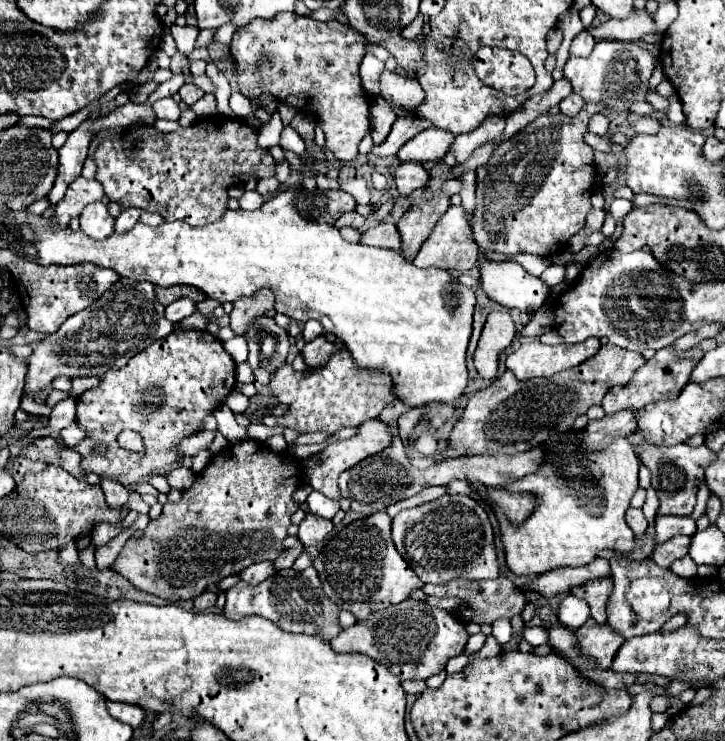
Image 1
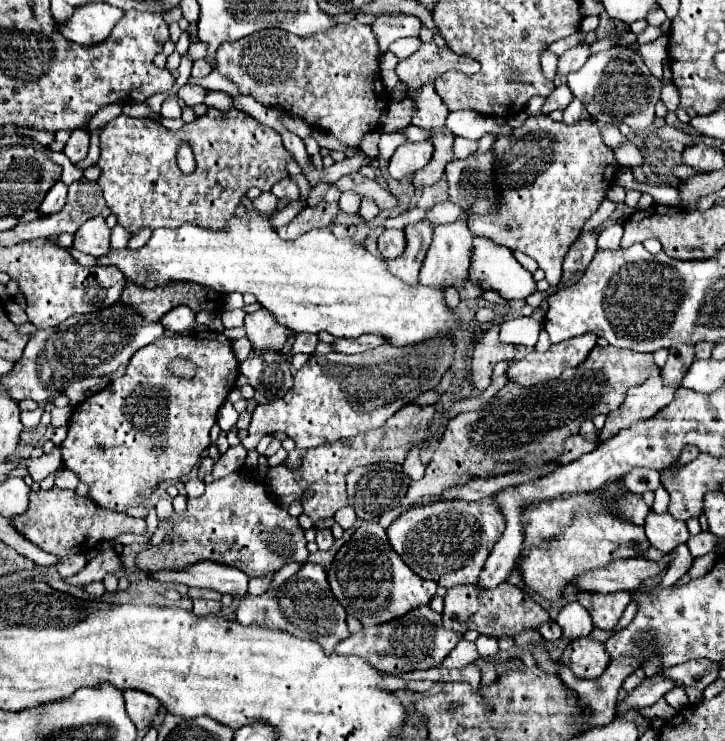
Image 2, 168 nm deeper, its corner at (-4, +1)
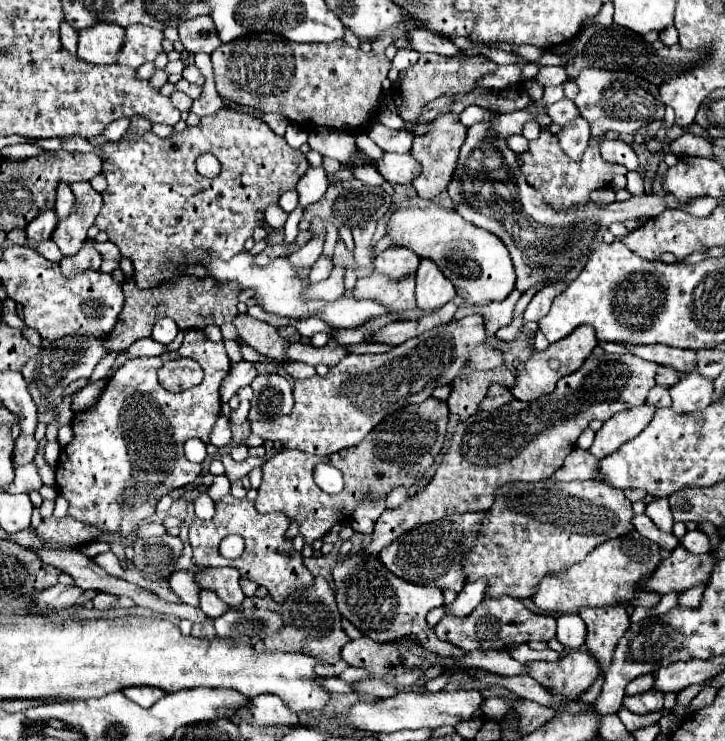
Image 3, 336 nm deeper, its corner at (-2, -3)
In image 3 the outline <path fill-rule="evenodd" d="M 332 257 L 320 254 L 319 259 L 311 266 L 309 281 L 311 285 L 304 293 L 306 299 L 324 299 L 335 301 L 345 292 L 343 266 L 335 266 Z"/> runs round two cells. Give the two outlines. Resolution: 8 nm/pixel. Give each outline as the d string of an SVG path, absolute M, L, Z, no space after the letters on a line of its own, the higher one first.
M324 253L320 254L319 259L311 266L309 281L311 284L316 284L323 279L328 279L330 277L330 272L333 269L334 263L332 261L332 257L328 257L328 255L324 255Z
M333 266L328 279L323 279L318 283L311 284L308 291L304 293L306 299L324 299L325 301L335 301L345 292L343 266Z

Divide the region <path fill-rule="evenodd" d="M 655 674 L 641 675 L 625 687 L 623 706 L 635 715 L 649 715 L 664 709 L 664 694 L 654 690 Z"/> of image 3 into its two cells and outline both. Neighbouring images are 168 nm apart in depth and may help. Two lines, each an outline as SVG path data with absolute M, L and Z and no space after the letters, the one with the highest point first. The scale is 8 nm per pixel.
M655 674L641 675L632 679L625 687L625 696L639 696L641 693L651 691L655 683Z
M652 688L639 696L624 696L623 706L635 715L655 714L664 709L664 694Z

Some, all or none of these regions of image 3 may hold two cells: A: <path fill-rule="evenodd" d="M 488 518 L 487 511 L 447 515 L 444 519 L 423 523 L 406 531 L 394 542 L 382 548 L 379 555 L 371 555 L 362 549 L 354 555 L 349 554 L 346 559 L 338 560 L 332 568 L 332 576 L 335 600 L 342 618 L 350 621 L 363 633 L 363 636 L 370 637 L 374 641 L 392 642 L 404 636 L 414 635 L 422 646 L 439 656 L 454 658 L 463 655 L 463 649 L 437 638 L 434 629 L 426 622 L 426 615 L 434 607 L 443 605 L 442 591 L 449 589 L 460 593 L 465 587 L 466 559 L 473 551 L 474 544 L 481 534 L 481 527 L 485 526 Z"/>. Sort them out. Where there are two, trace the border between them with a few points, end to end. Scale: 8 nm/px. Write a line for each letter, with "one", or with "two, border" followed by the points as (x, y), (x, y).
A: two, border (379, 555), (378, 557), (381, 562), (398, 576), (418, 584), (436, 586), (441, 591)

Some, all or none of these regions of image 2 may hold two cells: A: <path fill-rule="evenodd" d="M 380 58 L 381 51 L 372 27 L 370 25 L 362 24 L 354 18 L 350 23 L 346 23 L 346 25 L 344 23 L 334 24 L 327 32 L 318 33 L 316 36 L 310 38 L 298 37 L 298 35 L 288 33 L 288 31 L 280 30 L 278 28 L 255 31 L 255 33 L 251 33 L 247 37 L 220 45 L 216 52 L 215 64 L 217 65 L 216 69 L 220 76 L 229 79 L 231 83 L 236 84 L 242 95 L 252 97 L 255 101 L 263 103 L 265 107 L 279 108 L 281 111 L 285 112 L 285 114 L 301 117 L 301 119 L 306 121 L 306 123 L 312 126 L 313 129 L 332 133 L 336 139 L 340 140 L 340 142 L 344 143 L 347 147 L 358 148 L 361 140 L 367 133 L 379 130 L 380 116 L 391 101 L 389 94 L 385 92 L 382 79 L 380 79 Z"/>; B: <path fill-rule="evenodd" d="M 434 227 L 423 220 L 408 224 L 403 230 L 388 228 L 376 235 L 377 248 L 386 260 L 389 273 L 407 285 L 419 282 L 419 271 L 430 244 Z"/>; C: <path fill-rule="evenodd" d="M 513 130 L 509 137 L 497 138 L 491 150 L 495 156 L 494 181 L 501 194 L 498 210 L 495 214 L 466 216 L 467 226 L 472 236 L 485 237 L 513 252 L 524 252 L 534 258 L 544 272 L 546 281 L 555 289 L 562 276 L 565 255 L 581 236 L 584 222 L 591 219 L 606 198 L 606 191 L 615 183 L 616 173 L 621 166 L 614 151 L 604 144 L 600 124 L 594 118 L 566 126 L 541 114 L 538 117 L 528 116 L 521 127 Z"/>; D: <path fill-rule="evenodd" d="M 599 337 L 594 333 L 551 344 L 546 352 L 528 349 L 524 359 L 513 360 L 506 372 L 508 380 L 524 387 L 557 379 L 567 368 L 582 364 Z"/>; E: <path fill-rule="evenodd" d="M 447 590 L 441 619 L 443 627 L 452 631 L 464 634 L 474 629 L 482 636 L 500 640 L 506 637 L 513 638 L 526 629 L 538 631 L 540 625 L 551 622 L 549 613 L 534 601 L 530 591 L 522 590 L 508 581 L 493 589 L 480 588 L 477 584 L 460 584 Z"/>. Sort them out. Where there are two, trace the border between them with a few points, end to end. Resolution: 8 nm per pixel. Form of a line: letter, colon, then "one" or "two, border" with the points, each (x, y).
A: one
B: two, border (403, 229), (405, 247), (392, 260)
C: one
D: one
E: one

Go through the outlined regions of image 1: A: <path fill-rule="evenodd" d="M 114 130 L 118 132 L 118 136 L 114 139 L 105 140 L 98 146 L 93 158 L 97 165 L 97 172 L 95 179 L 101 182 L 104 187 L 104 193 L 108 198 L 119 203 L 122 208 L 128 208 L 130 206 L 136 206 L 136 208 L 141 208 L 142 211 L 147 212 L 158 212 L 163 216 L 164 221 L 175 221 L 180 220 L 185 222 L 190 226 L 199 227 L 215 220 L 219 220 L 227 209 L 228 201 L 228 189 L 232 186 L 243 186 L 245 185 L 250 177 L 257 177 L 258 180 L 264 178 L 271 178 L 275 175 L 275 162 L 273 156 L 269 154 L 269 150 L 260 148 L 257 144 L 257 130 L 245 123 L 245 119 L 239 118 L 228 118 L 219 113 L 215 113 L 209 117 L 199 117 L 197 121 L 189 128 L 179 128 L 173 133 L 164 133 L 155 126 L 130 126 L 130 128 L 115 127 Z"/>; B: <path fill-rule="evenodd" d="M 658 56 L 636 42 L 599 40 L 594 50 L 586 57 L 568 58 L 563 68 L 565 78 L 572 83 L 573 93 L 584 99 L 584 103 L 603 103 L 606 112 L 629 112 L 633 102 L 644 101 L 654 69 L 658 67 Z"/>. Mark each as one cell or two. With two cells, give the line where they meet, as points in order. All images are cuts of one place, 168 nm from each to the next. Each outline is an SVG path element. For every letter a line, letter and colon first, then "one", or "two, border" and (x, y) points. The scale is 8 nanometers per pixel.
A: one
B: one

